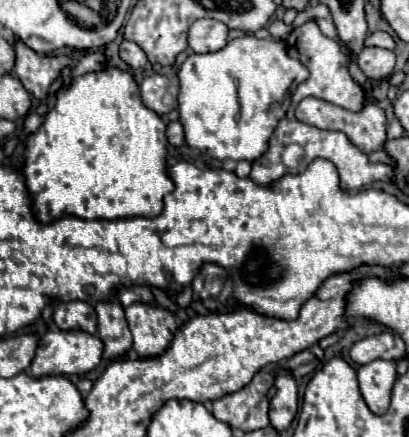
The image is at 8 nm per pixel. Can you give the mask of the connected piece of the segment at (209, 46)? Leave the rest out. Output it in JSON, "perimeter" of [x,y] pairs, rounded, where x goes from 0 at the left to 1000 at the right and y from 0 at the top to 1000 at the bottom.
{"perimeter":[[[482,43],[462,62],[462,108],[477,121],[521,121],[555,103],[555,57],[531,43]]]}

